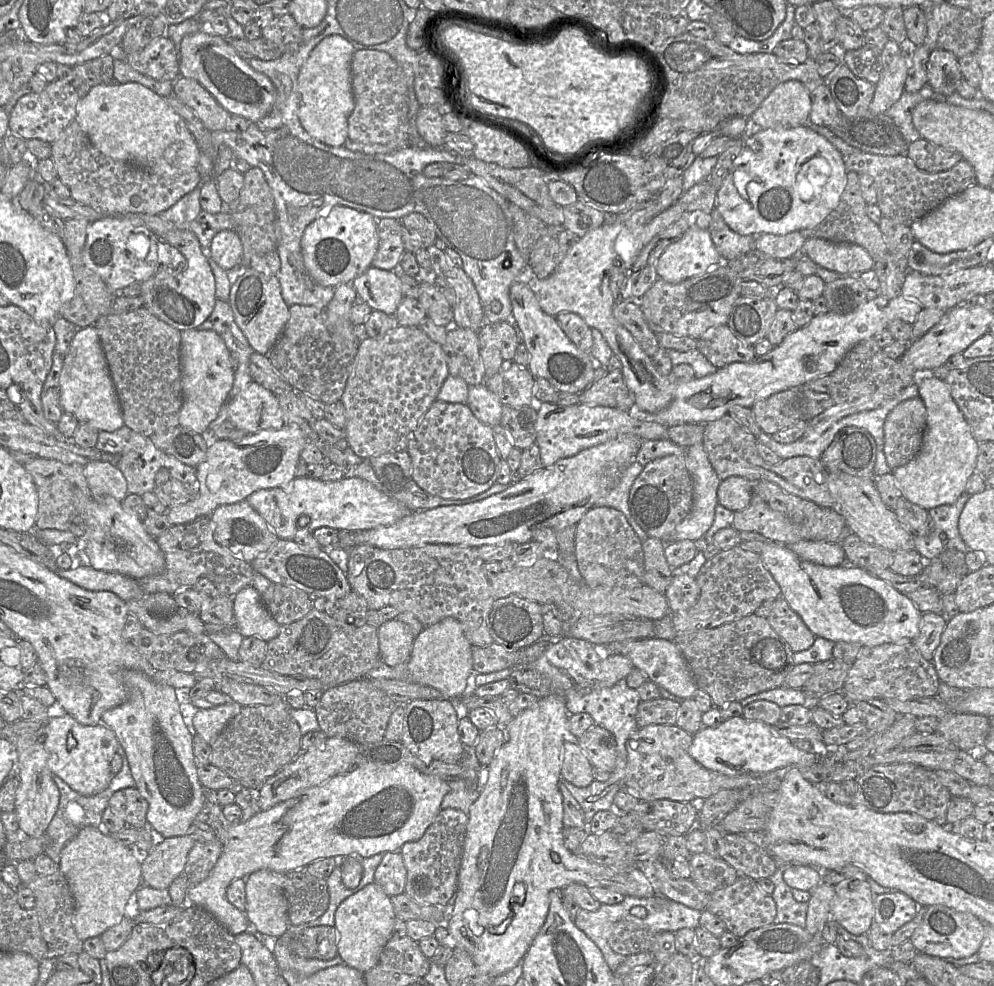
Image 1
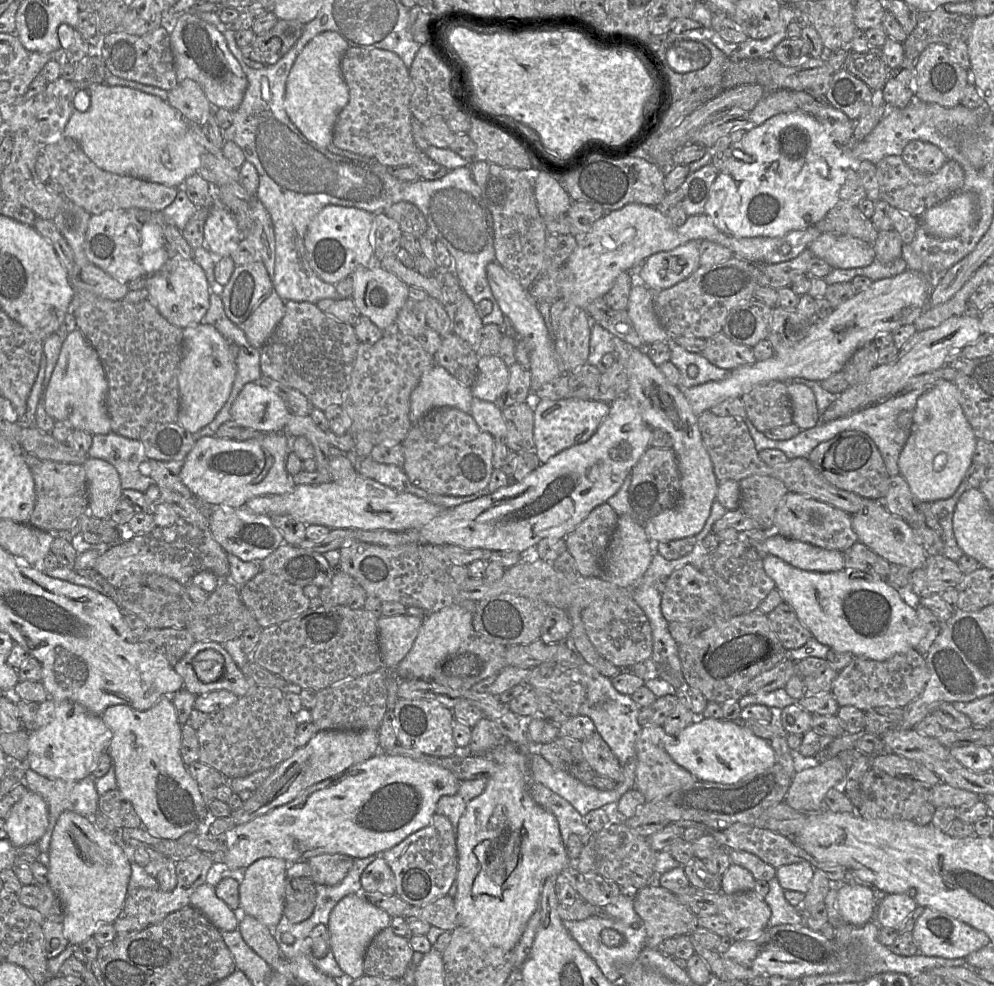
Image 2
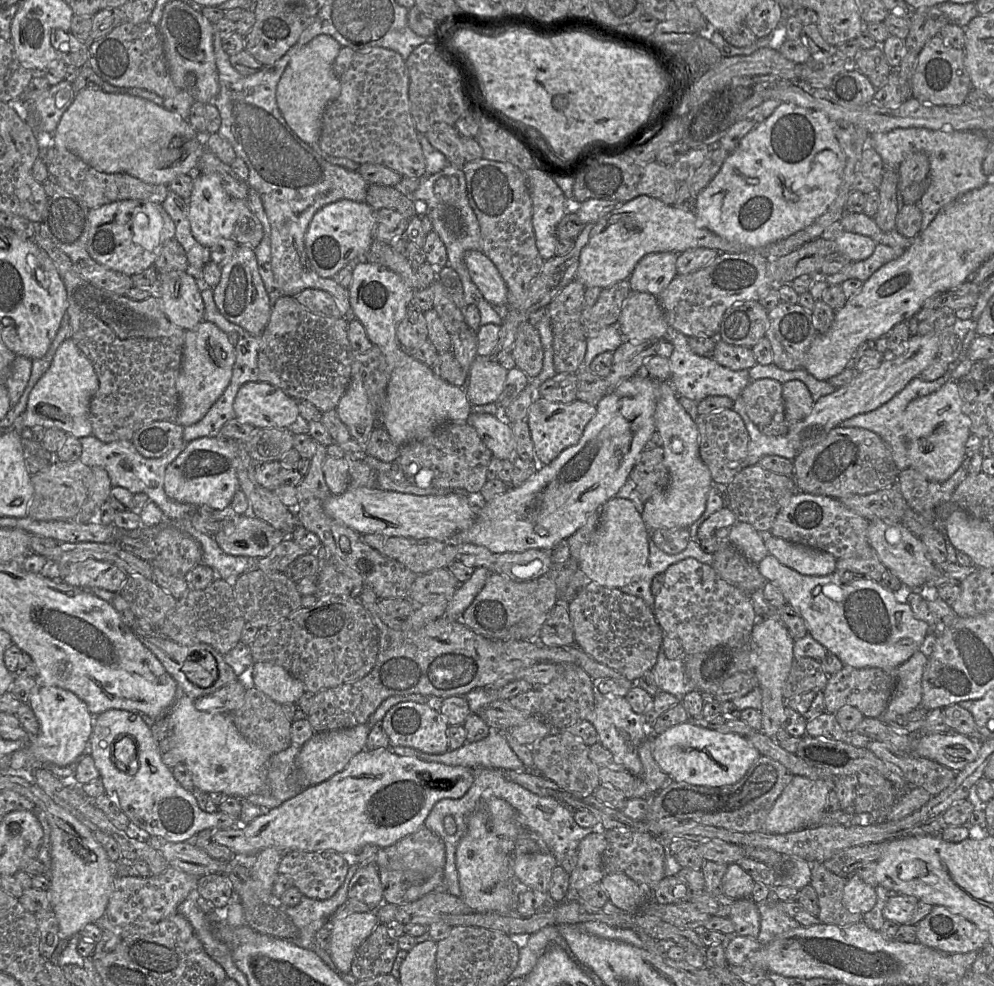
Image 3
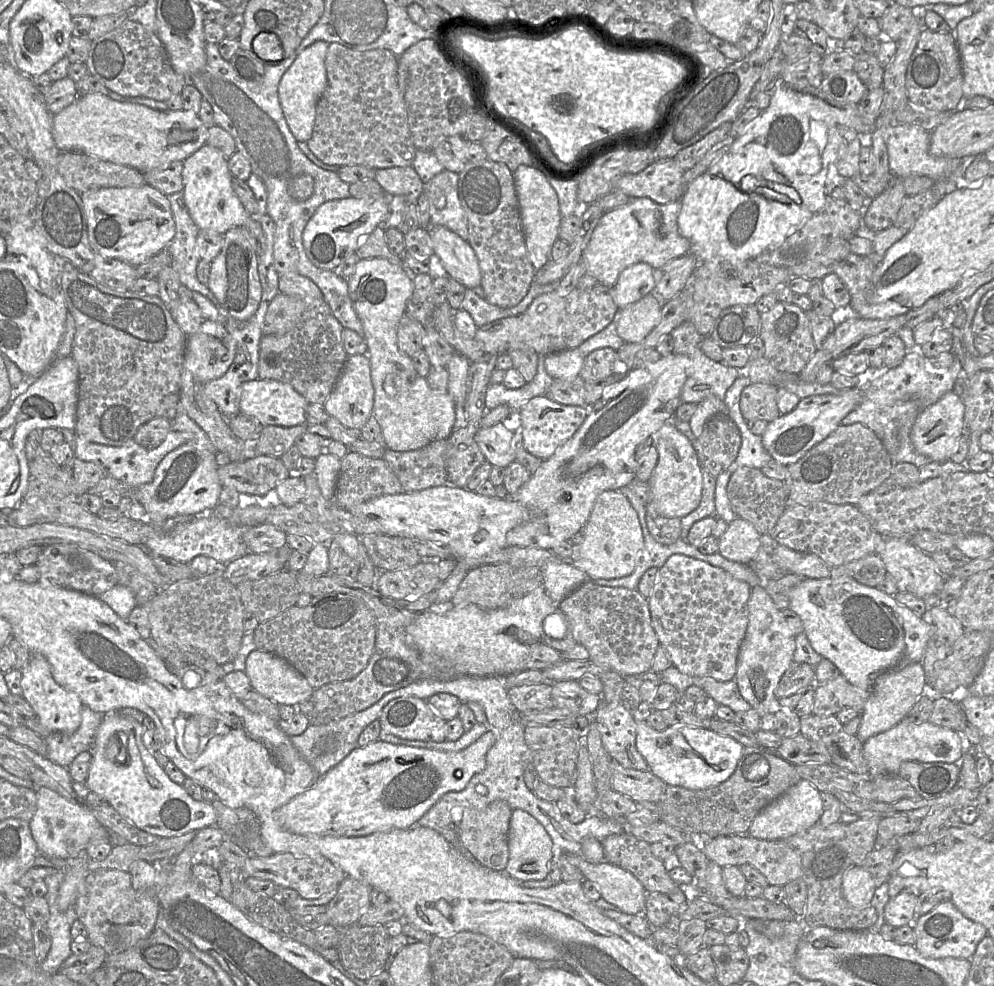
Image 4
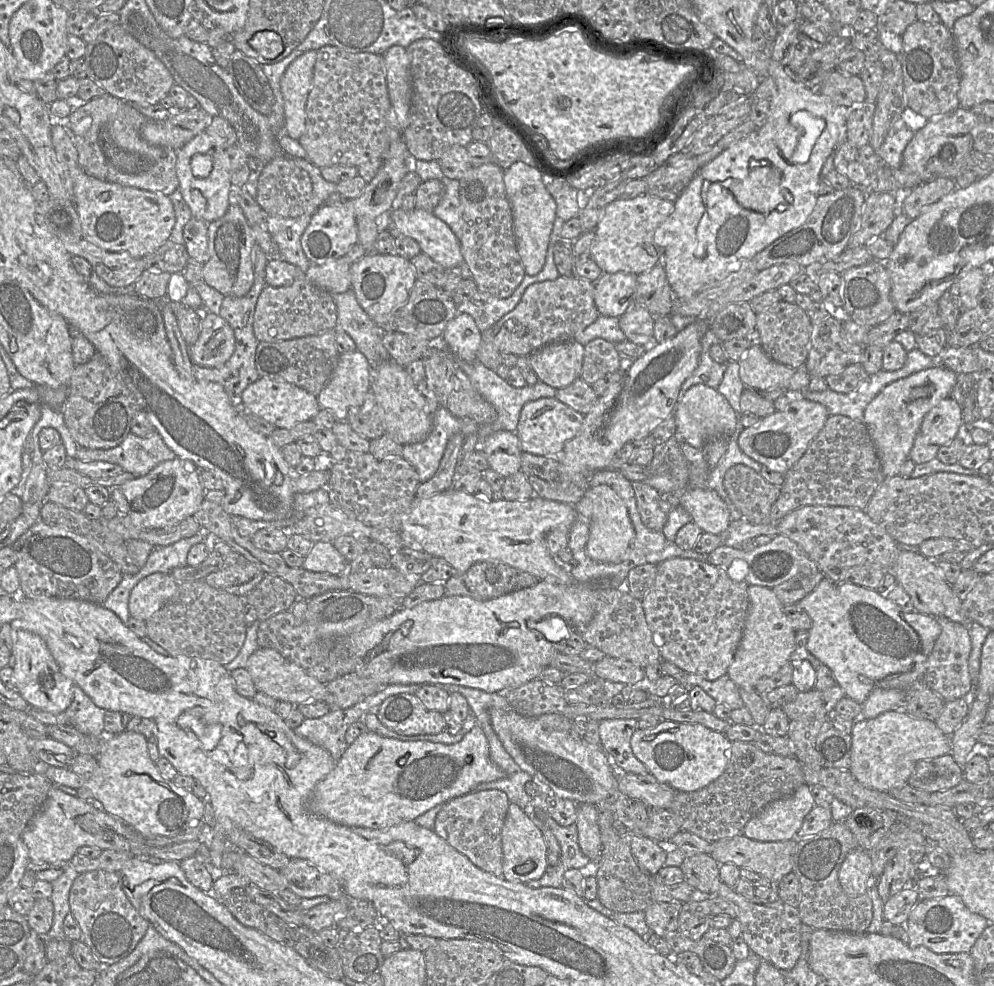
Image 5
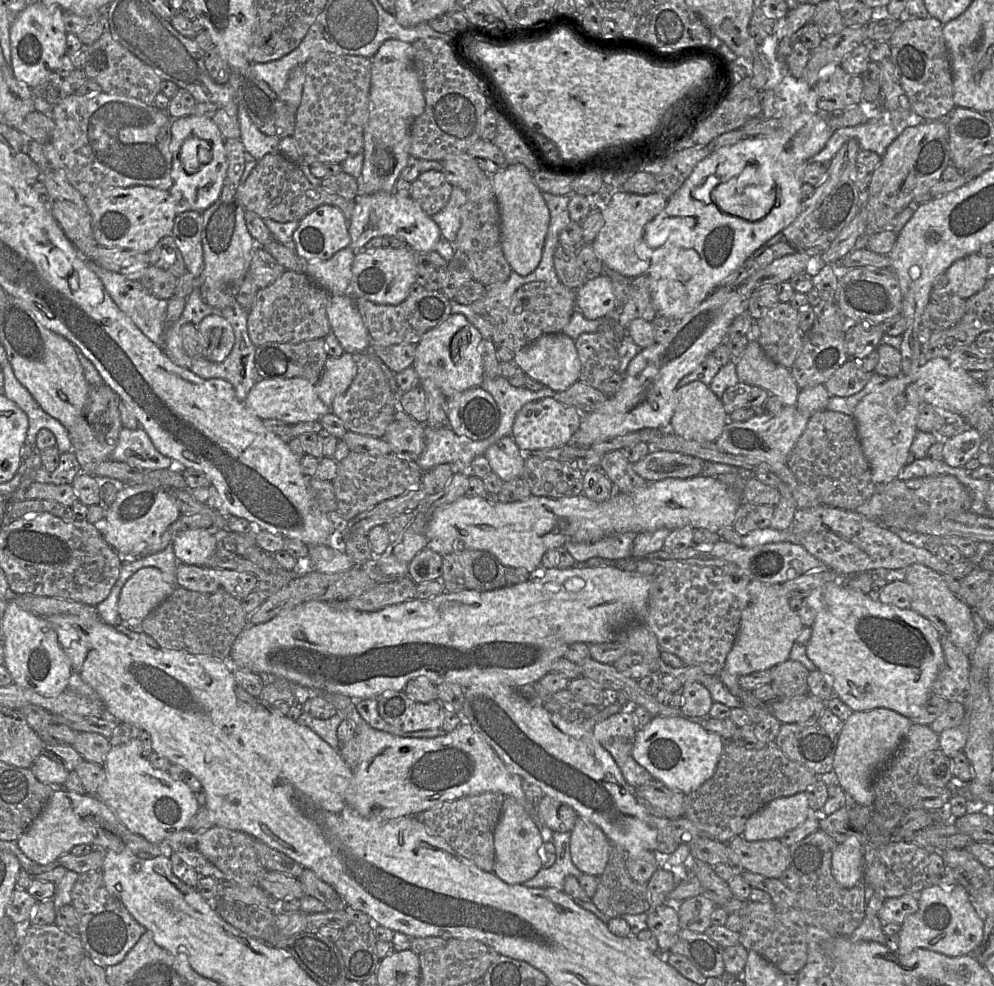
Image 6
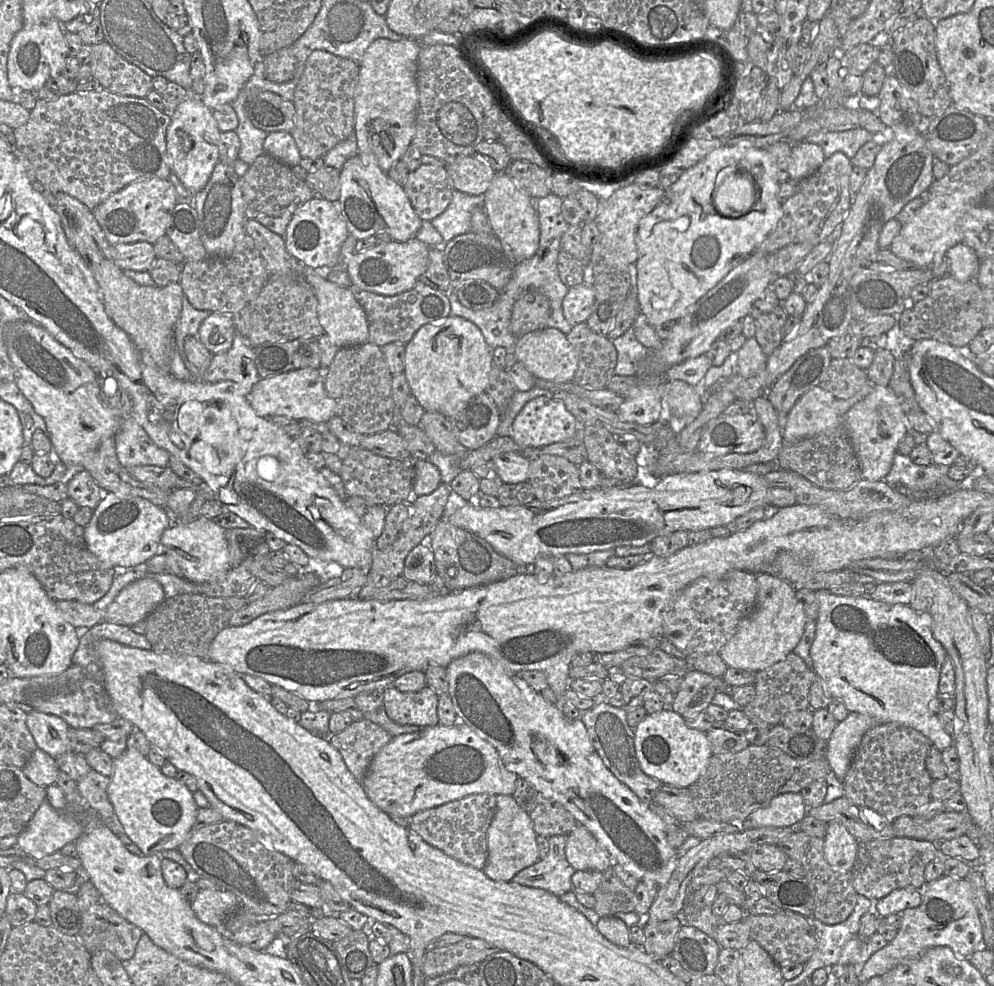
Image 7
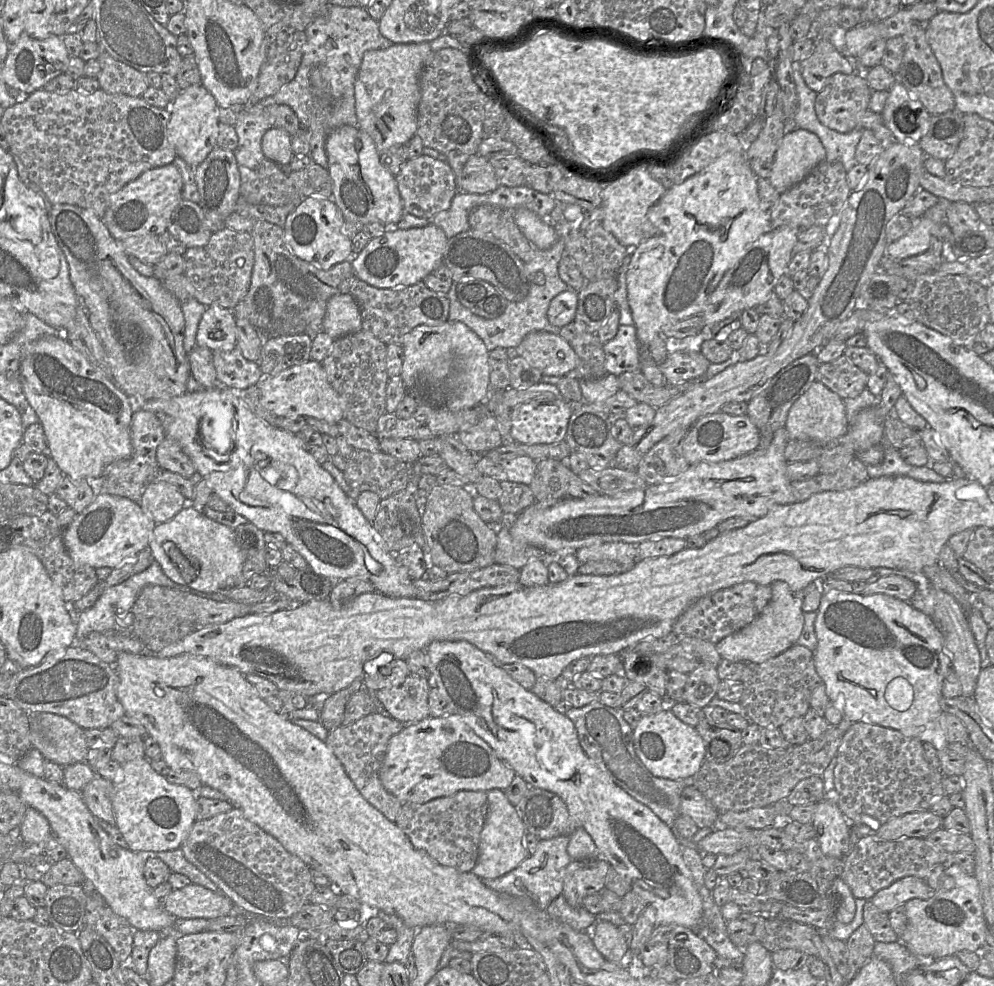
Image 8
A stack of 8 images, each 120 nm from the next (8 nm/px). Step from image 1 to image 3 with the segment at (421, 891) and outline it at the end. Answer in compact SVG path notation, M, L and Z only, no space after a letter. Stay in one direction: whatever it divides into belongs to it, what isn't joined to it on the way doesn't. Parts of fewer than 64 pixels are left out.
M426 827L384 849L387 866L379 867L383 902L403 904L421 898L421 885L436 873L444 874L446 849L442 839Z

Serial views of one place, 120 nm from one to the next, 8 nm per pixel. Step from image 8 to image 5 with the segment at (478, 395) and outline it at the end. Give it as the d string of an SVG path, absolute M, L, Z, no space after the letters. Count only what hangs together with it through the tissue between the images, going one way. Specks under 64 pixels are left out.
M457 313L446 325L441 336L448 351L458 359L472 362L482 341L481 332L467 313Z

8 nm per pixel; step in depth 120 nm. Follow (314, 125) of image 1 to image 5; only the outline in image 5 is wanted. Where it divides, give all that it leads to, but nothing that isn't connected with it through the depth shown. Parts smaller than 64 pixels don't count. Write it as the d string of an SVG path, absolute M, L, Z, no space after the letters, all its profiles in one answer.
M309 50L295 59L281 78L286 134L299 140L306 129L306 103L313 85L317 50Z

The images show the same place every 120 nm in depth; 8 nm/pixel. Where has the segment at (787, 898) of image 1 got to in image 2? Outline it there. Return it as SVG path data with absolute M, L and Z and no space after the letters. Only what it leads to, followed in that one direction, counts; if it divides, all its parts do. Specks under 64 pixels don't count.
M776 877L769 882L769 892L764 898L766 904L771 909L771 917L768 921L768 928L779 925L799 925L803 924L803 914L800 907L794 907L785 899L784 889L779 884Z

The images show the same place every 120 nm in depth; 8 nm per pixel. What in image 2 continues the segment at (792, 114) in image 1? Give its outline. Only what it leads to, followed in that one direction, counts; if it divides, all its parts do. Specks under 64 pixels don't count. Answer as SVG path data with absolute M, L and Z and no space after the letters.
M778 89L767 94L755 105L749 113L749 120L756 126L780 113L799 110L794 100L793 91Z

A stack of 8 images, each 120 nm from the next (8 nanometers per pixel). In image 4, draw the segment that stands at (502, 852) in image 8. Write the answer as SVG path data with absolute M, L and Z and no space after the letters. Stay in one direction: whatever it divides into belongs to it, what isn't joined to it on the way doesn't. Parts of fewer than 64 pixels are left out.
M513 809L508 832L509 859L505 874L518 881L543 880L549 875L549 865L555 847L545 828L528 812Z

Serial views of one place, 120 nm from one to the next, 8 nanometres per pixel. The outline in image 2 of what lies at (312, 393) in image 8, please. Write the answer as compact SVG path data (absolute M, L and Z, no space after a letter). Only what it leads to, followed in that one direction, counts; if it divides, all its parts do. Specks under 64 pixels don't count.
M259 383L244 385L231 407L231 417L243 428L282 432L292 414L284 401Z

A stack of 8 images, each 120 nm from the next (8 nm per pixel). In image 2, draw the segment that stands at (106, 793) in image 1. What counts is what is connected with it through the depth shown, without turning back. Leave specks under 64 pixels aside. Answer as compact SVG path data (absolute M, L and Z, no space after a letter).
M28 769L23 778L23 785L31 792L39 794L46 801L49 813L49 824L44 835L38 841L40 854L37 860L49 870L49 846L56 822L64 811L72 811L87 818L93 818L98 812L98 800L100 795L95 787L95 778L88 776L78 781L65 781L62 779L50 779L35 771Z

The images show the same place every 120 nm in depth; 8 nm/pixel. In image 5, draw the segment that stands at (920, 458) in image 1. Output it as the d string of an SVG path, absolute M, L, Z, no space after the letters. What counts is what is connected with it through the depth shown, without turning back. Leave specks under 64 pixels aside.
M948 397L941 400L923 418L920 434L931 444L943 446L961 432L962 408Z

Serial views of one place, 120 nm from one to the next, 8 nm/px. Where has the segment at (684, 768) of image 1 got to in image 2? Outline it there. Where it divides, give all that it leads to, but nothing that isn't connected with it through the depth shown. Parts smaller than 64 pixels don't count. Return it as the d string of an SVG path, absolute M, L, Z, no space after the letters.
M662 726L642 727L636 743L637 767L634 788L641 792L646 802L660 800L674 791L698 781L690 772L676 764L666 749L676 741Z

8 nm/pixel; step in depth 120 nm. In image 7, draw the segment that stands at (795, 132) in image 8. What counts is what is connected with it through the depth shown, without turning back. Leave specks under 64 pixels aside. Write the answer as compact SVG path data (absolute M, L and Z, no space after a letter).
M806 141L793 144L787 181L801 181L812 175L825 161L822 148Z

